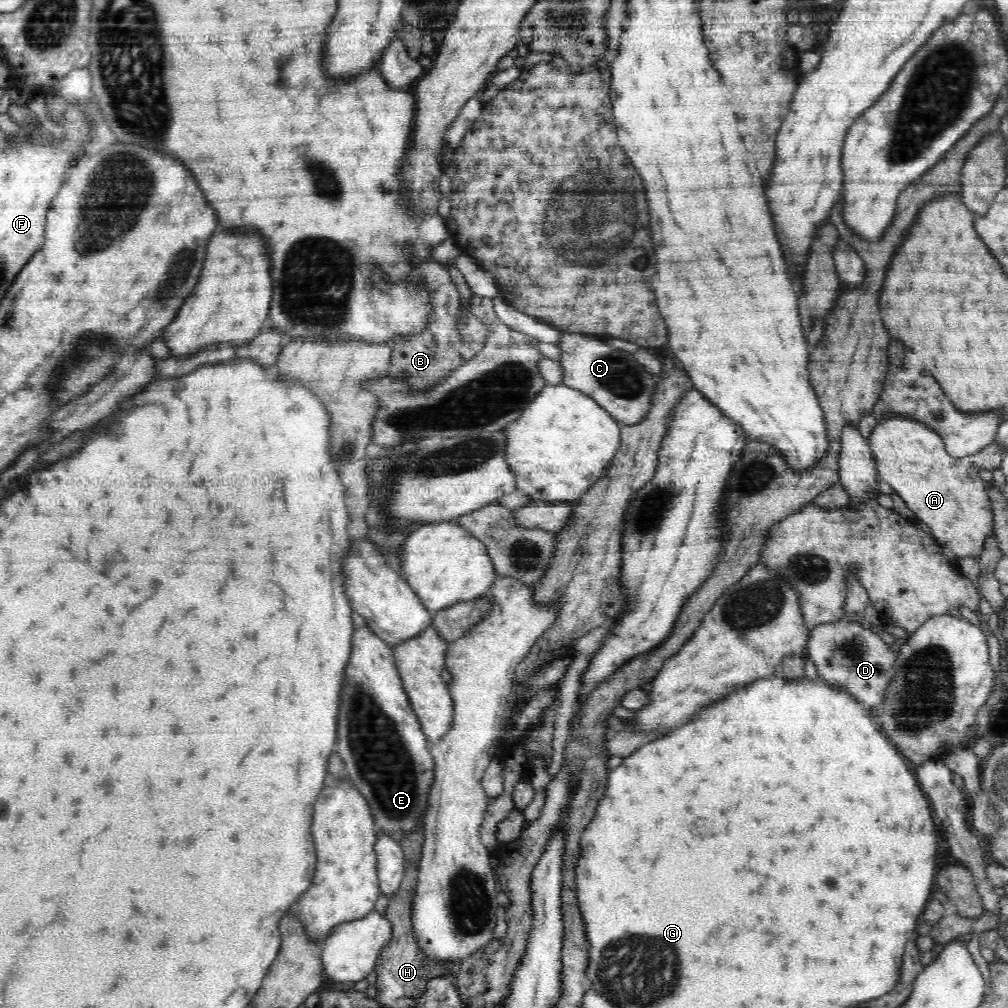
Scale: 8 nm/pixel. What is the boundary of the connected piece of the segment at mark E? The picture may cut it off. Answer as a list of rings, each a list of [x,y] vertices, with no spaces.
[[[367,625],[352,632],[350,660],[346,664],[342,682],[344,686],[340,696],[342,702],[334,750],[342,757],[351,784],[361,792],[369,804],[369,811],[378,833],[385,832],[398,840],[398,834],[412,834],[418,828],[418,824],[425,819],[429,804],[428,796],[434,782],[434,757],[430,754],[430,744],[402,686],[393,648],[378,638]]]

